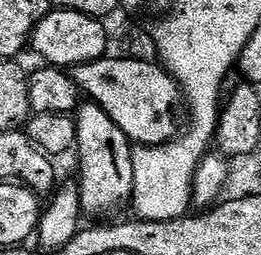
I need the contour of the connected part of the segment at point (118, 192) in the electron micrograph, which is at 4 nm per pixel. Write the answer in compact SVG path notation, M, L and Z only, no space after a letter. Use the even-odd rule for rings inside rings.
M82 101L76 115L77 144L75 155L81 165L81 209L86 215L101 214L104 210L117 210L133 197L135 168L133 167L134 143L121 131L119 124L99 108L99 104Z

